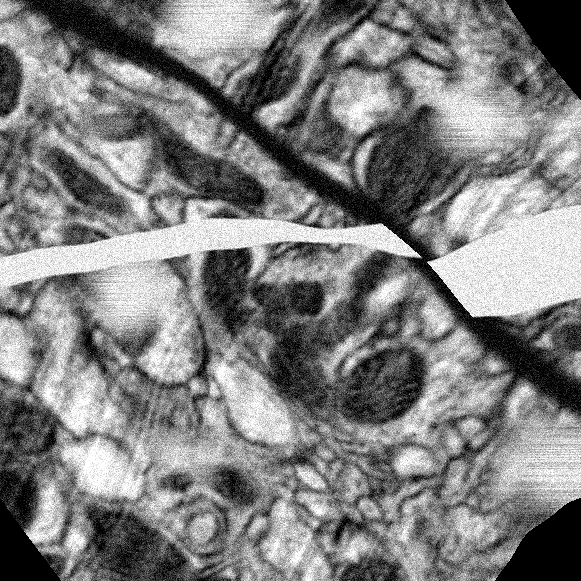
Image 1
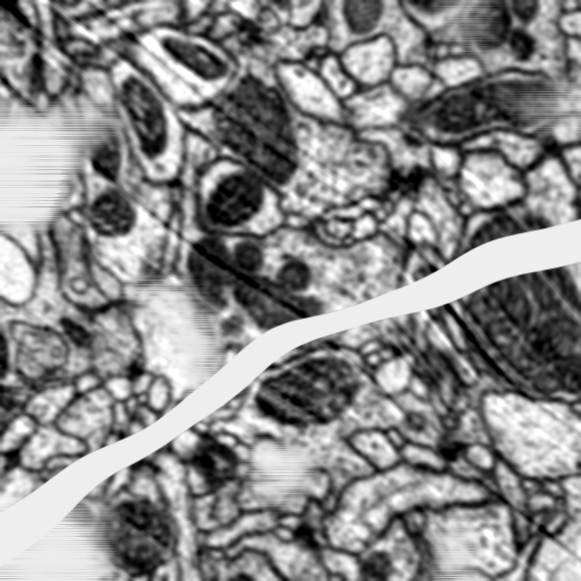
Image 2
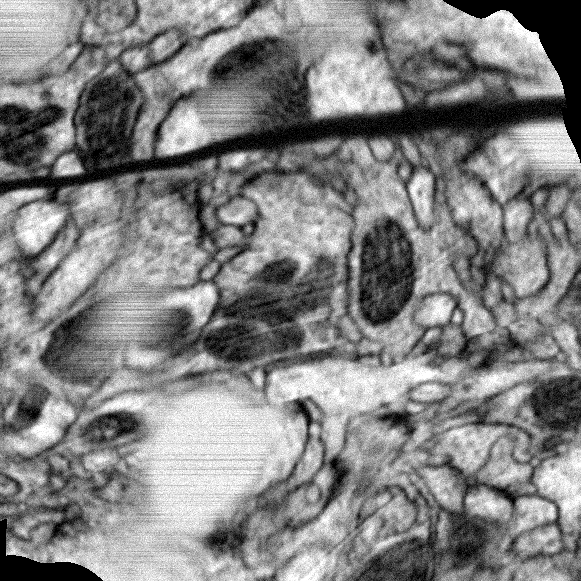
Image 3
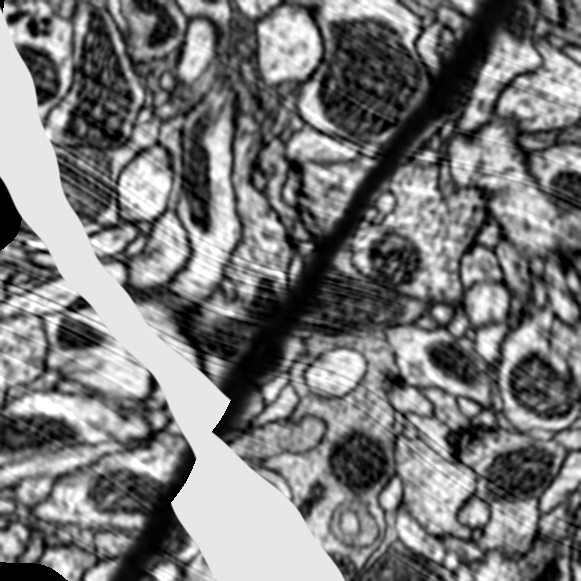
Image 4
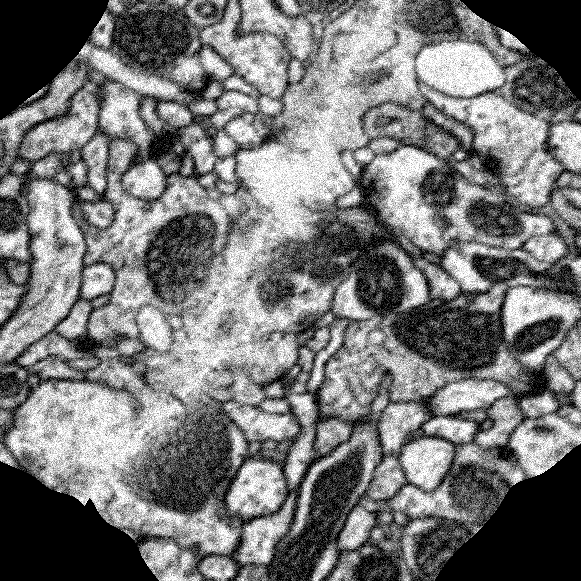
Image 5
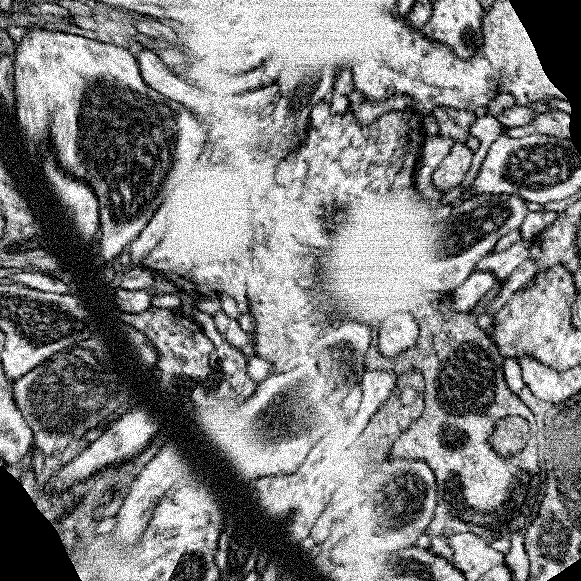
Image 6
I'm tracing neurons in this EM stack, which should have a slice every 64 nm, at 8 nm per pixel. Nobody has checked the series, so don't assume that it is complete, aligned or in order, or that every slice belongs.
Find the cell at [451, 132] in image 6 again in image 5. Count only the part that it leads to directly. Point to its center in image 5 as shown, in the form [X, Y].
[94, 153]

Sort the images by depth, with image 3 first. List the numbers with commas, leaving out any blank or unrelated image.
3, 2, 5, 1, 4, 6

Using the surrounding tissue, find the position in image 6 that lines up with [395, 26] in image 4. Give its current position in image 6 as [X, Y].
[113, 68]

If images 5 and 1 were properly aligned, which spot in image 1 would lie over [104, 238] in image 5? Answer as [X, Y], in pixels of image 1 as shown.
[471, 407]

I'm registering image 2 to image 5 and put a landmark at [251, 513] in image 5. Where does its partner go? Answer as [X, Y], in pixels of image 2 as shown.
[518, 173]

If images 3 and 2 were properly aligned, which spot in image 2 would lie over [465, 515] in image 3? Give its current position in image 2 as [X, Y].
[8, 415]

